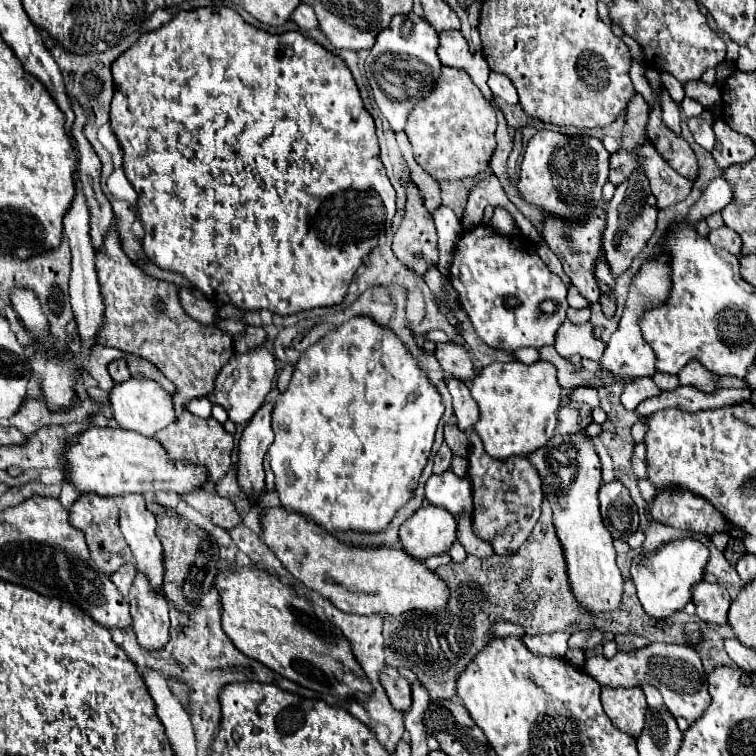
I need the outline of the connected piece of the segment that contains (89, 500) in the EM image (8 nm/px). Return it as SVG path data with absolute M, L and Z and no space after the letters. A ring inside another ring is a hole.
M95 493L81 495L71 507L69 521L77 529L85 531L89 553L91 553L91 559L95 561L95 567L99 573L111 575L111 573L115 573L115 569L119 569L127 561L133 561L133 553L127 545L127 541L123 541L123 535L119 529L119 509L117 509L113 497L99 497Z

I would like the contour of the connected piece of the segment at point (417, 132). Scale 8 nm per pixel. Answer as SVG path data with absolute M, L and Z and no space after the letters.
M442 66L439 81L437 81L433 93L427 99L419 101L411 109L405 133L411 141L415 161L427 173L431 173L431 177L435 177L437 181L447 181L447 179L475 177L475 175L485 171L485 167L493 155L493 149L495 149L495 127L497 127L495 111L489 105L489 101L481 95L479 87L471 81L469 73L460 68Z

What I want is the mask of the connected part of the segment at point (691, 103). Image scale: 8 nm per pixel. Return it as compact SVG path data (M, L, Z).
M683 99L681 109L683 109L685 117L693 117L693 115L699 115L699 113L703 111L703 105L701 105L701 103L697 103L695 99Z

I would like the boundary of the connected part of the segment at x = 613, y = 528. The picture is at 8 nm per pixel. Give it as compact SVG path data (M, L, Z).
M611 481L599 489L601 517L615 539L627 539L639 525L637 507L621 481Z

